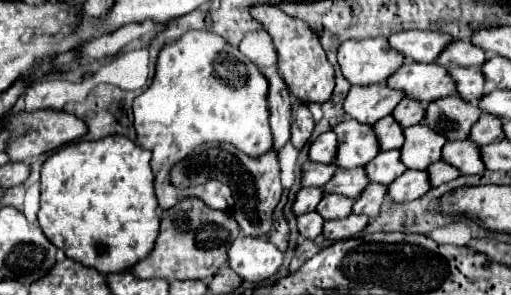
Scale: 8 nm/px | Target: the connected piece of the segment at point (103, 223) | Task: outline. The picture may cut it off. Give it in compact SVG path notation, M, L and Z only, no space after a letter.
M124 136L76 142L54 152L42 166L38 224L64 254L88 268L112 274L130 270L152 252L160 218L156 214L150 152Z

